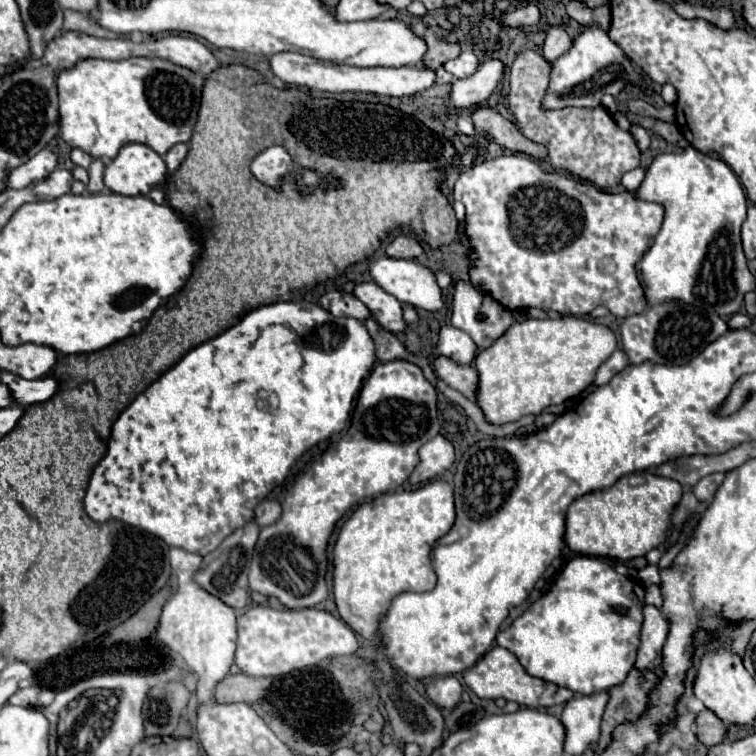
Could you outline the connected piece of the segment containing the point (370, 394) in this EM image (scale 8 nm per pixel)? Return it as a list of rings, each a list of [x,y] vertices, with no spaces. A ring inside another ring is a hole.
[[[407,360],[379,364],[359,394],[347,434],[296,477],[281,502],[281,518],[261,528],[249,588],[279,598],[285,608],[321,604],[327,598],[327,544],[335,524],[359,500],[401,488],[419,464],[419,446],[439,430],[437,388],[427,382],[421,368]]]

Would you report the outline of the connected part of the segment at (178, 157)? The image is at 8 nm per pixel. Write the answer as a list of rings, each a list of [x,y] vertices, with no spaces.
[[[175,144],[163,158],[167,162],[167,170],[175,172],[179,168],[179,164],[183,162],[183,144]]]

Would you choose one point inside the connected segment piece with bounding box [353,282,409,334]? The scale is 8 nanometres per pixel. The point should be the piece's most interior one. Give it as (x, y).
(385, 308)

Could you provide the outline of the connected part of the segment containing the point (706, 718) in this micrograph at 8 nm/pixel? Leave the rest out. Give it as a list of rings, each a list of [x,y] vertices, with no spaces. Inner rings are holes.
[[[711,710],[699,712],[695,722],[697,722],[697,738],[707,748],[711,748],[727,738],[727,726]]]

